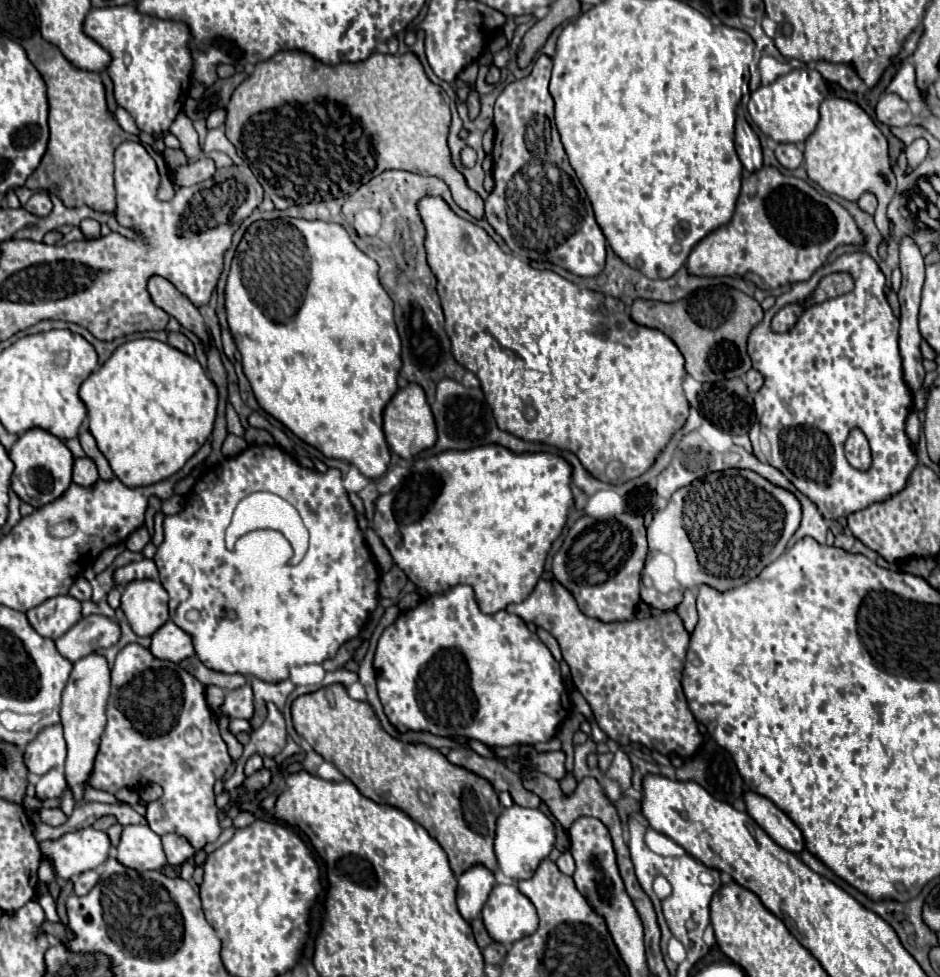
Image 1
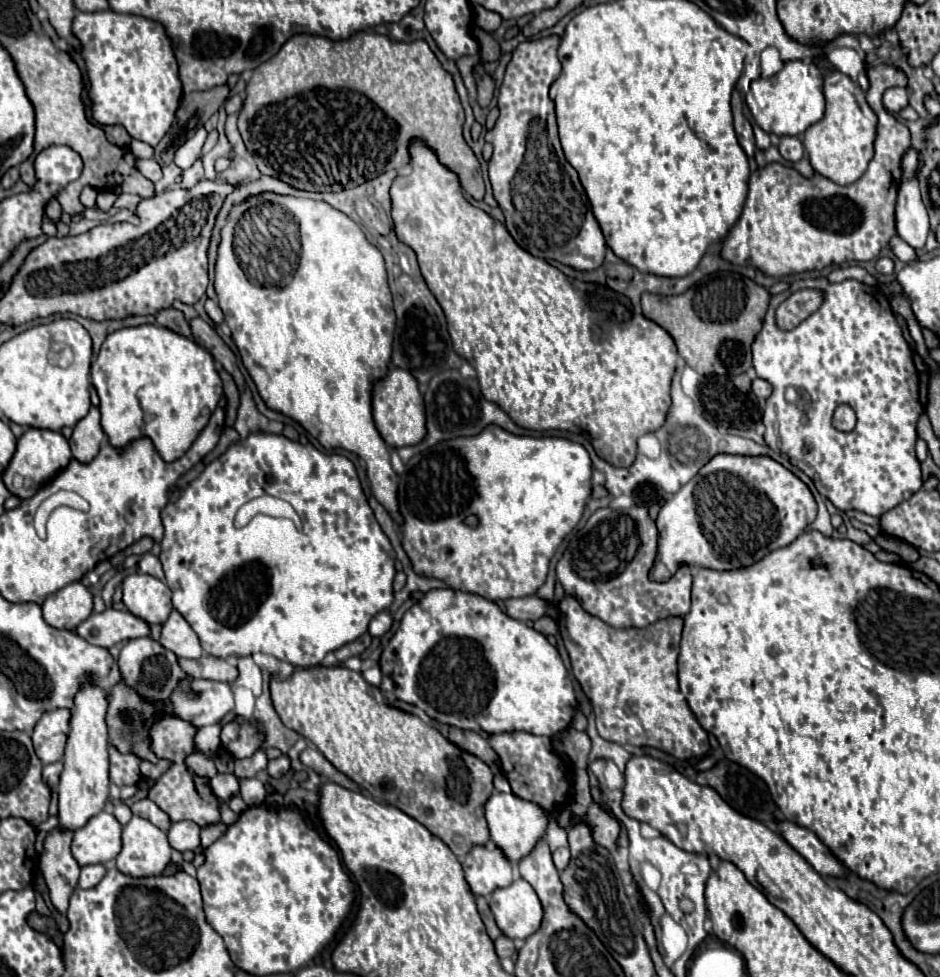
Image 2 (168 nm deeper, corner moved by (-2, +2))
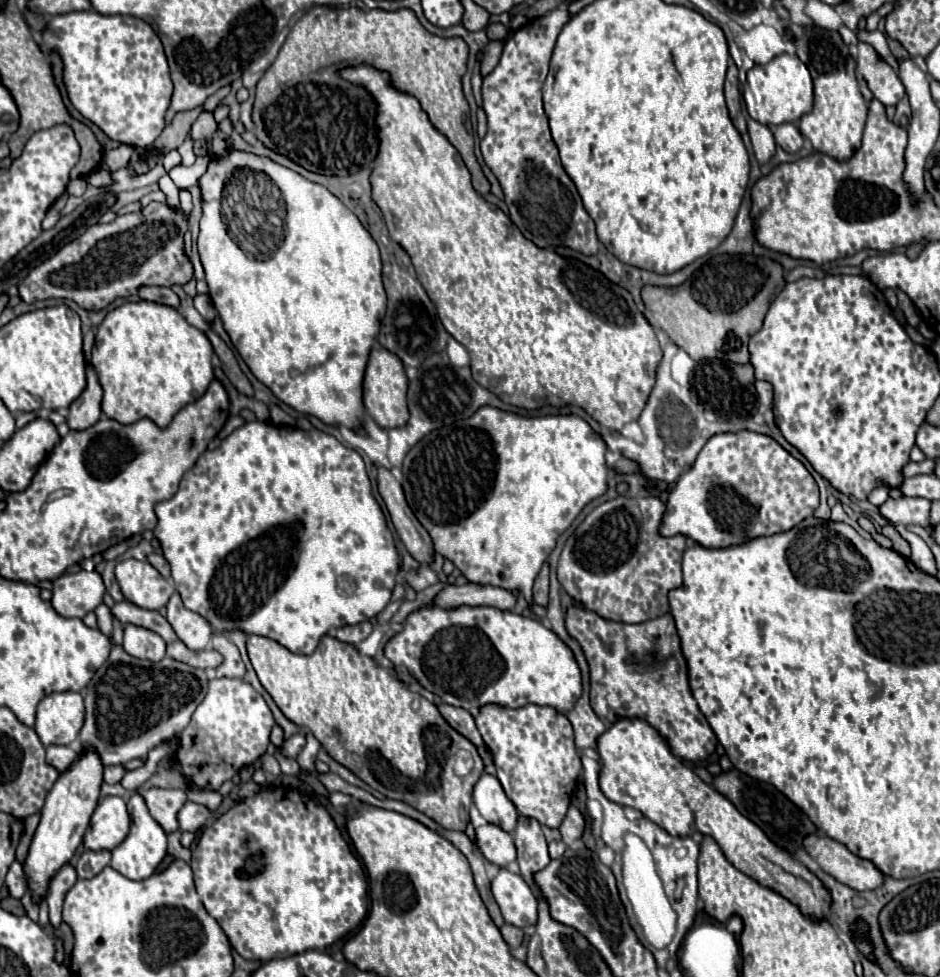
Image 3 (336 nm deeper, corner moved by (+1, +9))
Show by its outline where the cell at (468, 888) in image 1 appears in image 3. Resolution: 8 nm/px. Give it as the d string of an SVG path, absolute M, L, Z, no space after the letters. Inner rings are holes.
M493 823L477 827L477 847L485 857L485 861L497 867L507 867L517 857L513 835Z

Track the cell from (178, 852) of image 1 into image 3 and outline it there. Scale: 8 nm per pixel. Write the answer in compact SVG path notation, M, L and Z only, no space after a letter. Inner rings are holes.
M187 801L183 805L183 809L179 811L179 825L181 825L181 831L199 831L205 821L209 819L211 811L205 807L205 805L199 805L199 803L193 803L193 801Z

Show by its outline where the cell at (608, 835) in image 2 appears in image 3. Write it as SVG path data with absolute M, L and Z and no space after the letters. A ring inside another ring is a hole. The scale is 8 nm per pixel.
M570 805L567 811L567 817L565 817L563 825L559 827L559 831L561 831L561 835L563 835L563 841L569 845L569 843L581 839L583 827L585 827L585 819L583 819L583 815L579 813L577 807Z

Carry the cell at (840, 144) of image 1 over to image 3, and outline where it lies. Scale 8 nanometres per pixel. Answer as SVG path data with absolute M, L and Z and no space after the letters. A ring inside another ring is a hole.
M817 25L795 29L793 45L797 57L805 63L813 77L815 103L809 113L799 121L799 131L807 137L815 151L831 155L835 159L849 159L859 147L867 121L867 103L859 93L855 79L855 59L849 53L849 47L843 43L837 31L825 31Z

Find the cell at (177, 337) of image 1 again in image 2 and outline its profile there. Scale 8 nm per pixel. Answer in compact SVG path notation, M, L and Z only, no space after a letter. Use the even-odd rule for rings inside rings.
M166 308L166 310L160 310L156 314L156 322L184 338L190 338L192 340L192 332L190 332L190 326L188 322L184 320L184 314L180 310L174 310L174 308Z

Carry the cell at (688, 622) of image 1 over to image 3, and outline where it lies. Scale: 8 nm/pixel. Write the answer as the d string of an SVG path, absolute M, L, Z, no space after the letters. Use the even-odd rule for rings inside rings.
M617 497L595 507L585 521L567 539L559 557L557 579L569 597L581 603L585 609L595 611L603 619L621 623L643 623L661 617L669 611L667 593L681 585L681 557L687 547L685 535L661 537L659 525L665 513L665 503L659 497Z

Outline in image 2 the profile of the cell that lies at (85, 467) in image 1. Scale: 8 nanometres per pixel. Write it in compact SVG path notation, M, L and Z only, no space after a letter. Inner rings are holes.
M90 408L88 416L74 426L74 434L70 438L72 458L78 462L90 462L90 458L96 458L100 450L100 440L104 440L104 432L100 428L100 412L98 408Z

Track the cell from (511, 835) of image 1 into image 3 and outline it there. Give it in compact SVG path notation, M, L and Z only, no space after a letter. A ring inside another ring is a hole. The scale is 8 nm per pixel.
M483 773L473 787L473 801L481 817L493 825L499 825L505 831L513 831L517 823L517 809L505 795L499 779L495 775Z

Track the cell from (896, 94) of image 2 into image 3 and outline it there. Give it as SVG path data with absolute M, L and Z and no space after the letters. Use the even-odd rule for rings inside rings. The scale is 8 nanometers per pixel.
M859 43L857 73L865 79L873 97L883 105L897 105L897 101L905 97L905 87L899 75L879 57L879 53L869 43Z

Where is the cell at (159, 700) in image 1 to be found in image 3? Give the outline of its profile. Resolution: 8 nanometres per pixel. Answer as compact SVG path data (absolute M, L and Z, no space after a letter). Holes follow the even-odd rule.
M125 625L125 637L123 637L123 649L137 657L137 659L149 659L149 661L161 661L165 657L167 643L155 635L155 631L147 631L145 627Z

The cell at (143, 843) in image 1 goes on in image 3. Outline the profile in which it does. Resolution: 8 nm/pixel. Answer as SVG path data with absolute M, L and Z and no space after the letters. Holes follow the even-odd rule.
M133 793L127 799L127 809L129 809L129 815L131 815L131 831L125 837L125 841L111 851L113 853L111 867L115 871L119 871L121 875L125 875L127 879L143 881L155 871L155 867L165 857L165 853L167 853L167 835L161 829L161 825L151 817L151 813L149 813L149 809L147 809L147 805L145 805L145 801L139 793Z

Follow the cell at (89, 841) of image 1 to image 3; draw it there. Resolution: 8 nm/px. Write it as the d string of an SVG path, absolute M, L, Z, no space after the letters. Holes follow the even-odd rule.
M109 795L105 797L89 823L89 829L85 831L85 847L99 851L99 849L115 849L129 833L129 811L123 797Z

